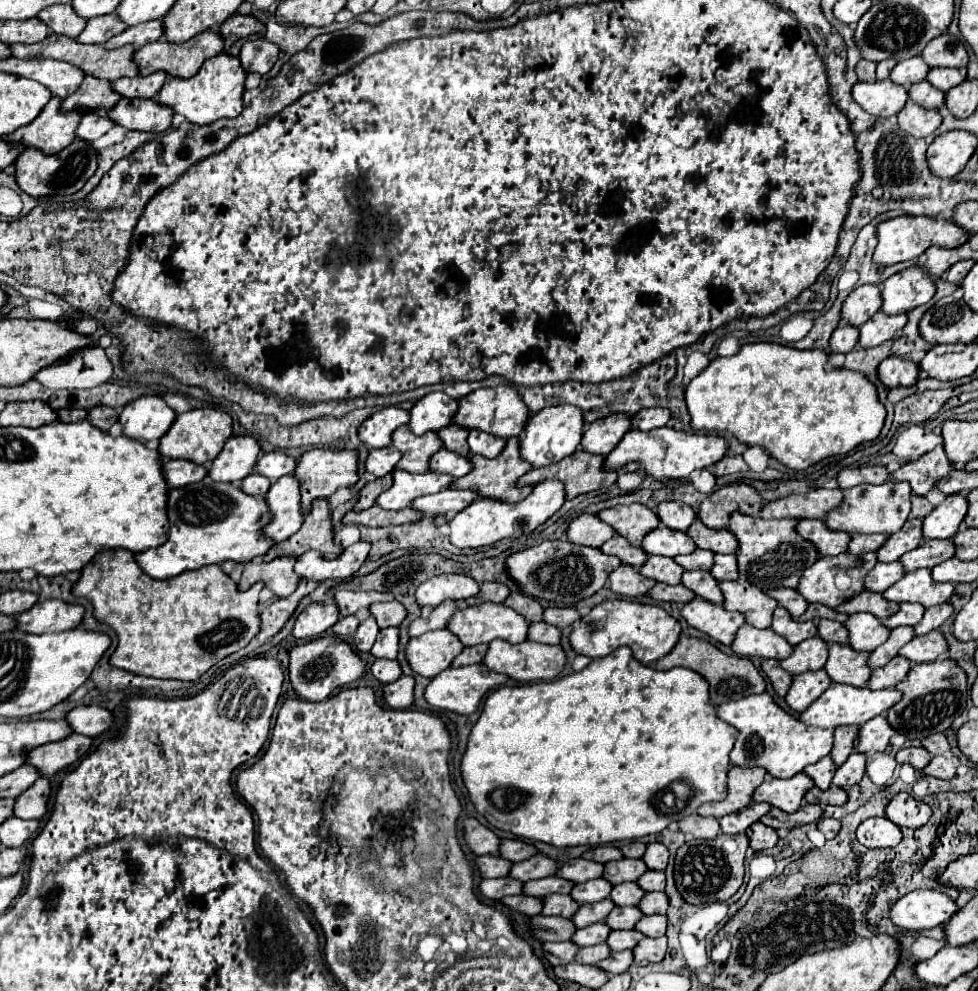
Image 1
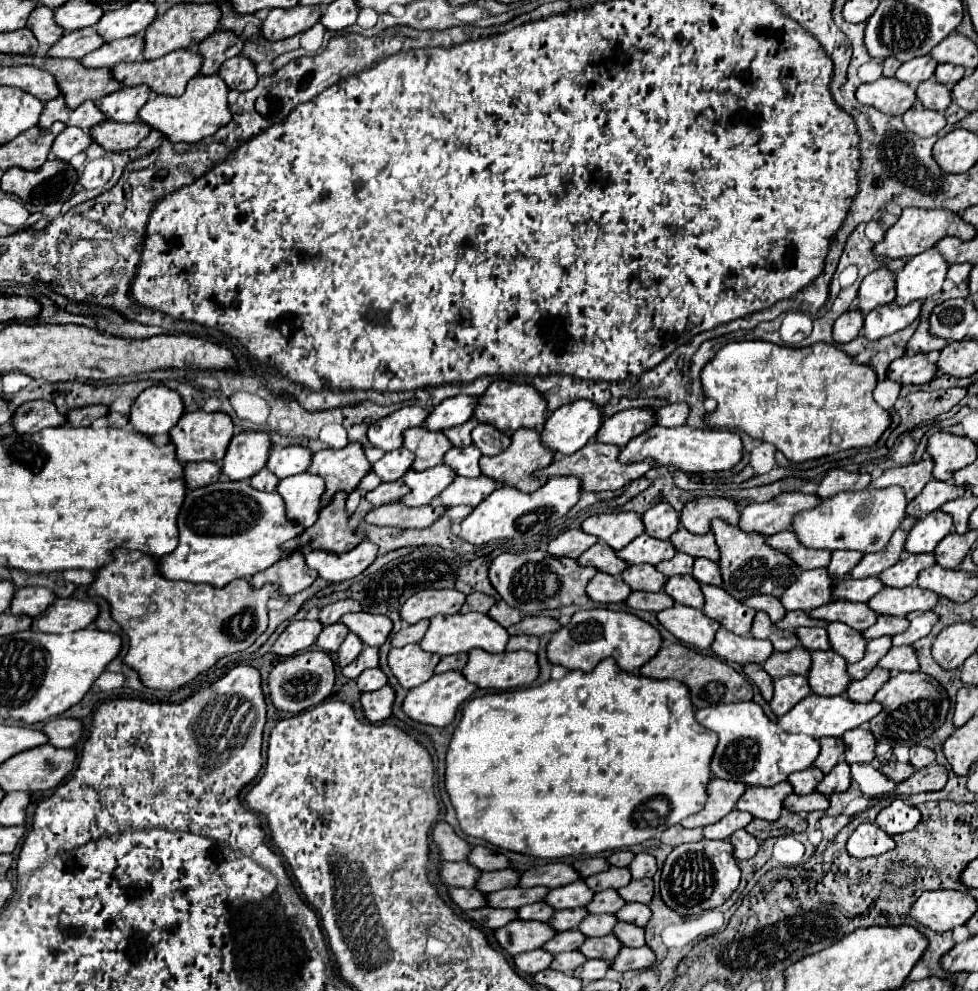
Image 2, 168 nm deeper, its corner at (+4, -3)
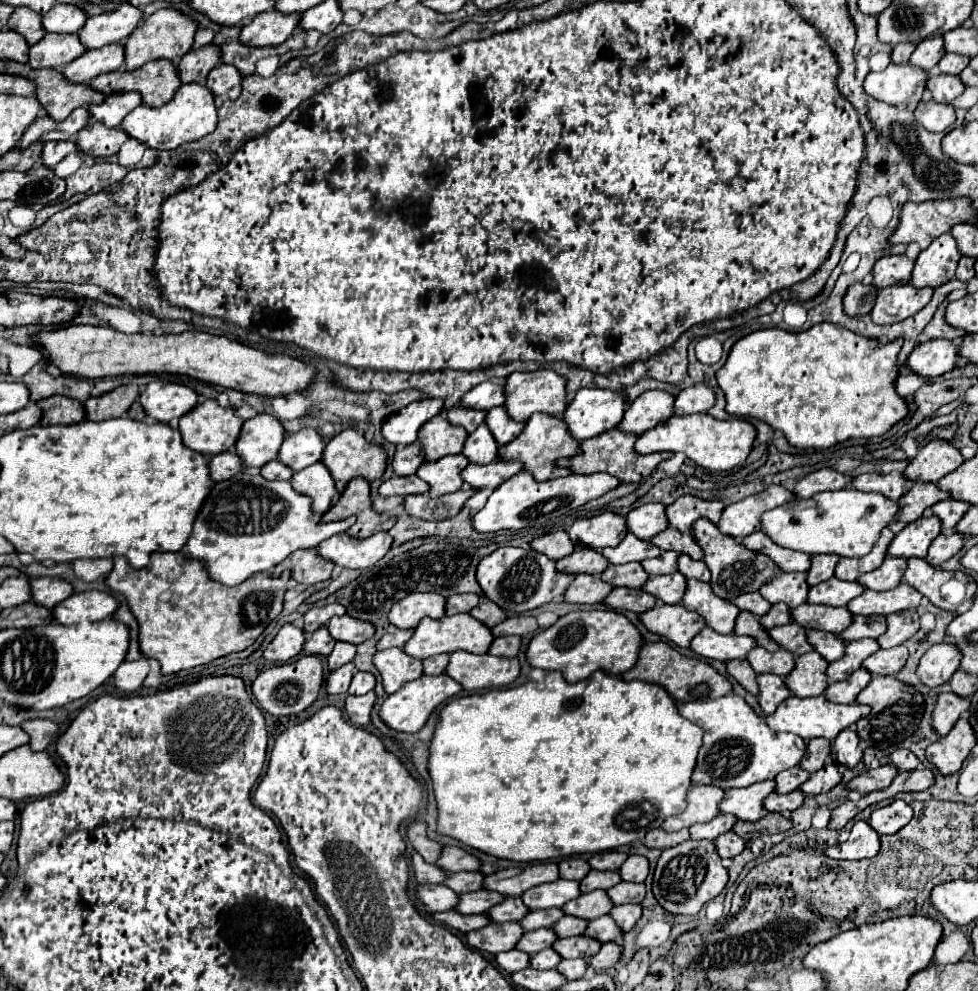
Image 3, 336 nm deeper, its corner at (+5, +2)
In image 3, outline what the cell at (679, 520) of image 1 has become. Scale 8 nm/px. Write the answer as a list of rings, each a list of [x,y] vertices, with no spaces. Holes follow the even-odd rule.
[[[648,503],[648,505],[640,505],[640,507],[632,509],[626,515],[628,533],[632,533],[644,541],[652,539],[654,535],[658,535],[660,531],[664,531],[668,527],[664,509],[666,507],[662,503]]]

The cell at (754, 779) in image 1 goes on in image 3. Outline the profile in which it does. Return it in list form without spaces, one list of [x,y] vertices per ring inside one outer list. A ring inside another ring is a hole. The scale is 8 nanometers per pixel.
[[[692,785],[686,795],[686,809],[680,815],[672,815],[664,821],[664,831],[678,831],[694,823],[708,823],[718,815],[718,801],[722,801],[724,791],[714,785]]]

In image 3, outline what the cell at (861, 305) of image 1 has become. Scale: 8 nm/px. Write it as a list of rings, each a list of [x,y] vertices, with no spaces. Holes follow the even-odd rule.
[[[886,255],[876,261],[874,265],[874,287],[890,287],[890,285],[904,285],[910,281],[914,269],[914,261],[906,255]]]

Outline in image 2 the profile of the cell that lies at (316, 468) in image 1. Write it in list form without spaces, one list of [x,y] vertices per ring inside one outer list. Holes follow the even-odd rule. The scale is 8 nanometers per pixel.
[[[349,444],[341,450],[319,450],[313,454],[313,460],[307,468],[309,474],[321,476],[325,480],[325,492],[321,498],[321,508],[331,502],[333,494],[343,490],[343,492],[353,492],[359,484],[359,480],[371,470],[371,464],[367,462],[361,444]]]

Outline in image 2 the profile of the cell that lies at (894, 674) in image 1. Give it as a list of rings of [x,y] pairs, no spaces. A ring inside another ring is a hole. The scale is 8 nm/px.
[[[877,666],[873,668],[865,678],[861,680],[853,680],[851,686],[847,688],[847,696],[853,700],[853,702],[869,702],[873,700],[873,696],[881,690],[881,686],[891,678],[891,672]]]

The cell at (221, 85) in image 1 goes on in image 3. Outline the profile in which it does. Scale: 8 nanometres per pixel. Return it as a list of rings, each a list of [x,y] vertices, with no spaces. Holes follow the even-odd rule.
[[[180,85],[166,105],[158,109],[140,105],[120,123],[120,129],[128,137],[144,143],[150,149],[172,151],[186,141],[202,139],[204,135],[212,133],[216,129],[216,121],[218,121],[218,109],[214,105],[214,95],[204,85]]]

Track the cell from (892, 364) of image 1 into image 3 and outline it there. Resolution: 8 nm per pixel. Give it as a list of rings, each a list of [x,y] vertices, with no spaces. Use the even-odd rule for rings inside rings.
[[[932,339],[920,343],[912,355],[908,357],[908,365],[914,373],[926,377],[938,377],[952,371],[958,363],[958,347],[954,347],[948,339]]]

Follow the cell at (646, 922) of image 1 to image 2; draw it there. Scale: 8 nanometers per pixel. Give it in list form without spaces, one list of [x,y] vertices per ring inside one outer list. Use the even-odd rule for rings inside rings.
[[[617,922],[613,934],[623,942],[623,946],[643,946],[645,944],[645,928],[635,926],[631,922]]]

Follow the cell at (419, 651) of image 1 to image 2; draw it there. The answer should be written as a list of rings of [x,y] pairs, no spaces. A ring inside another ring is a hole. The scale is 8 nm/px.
[[[407,644],[403,648],[391,648],[389,652],[389,668],[405,688],[415,688],[423,682],[427,682],[435,666],[439,664],[441,656],[425,652],[419,644]]]

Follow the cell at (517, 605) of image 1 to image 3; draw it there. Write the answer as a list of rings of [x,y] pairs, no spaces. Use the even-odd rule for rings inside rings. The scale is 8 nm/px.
[[[482,599],[482,601],[480,601],[480,605],[478,605],[478,607],[474,607],[474,609],[470,611],[470,615],[472,615],[474,619],[478,619],[480,623],[484,623],[486,627],[498,625],[500,621],[504,621],[504,619],[506,619],[504,611],[502,611],[498,605],[494,605],[492,601],[486,601],[486,599]]]

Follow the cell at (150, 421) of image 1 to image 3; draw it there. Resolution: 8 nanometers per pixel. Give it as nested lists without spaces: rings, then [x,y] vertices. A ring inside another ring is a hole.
[[[152,381],[148,383],[146,391],[140,393],[140,403],[152,419],[168,423],[172,417],[190,413],[198,403],[198,393],[188,385],[172,381]]]

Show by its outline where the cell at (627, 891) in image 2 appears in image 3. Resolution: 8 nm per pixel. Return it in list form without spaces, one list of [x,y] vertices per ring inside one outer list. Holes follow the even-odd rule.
[[[622,881],[618,885],[614,885],[610,891],[606,891],[606,895],[610,897],[610,901],[614,905],[624,905],[624,903],[642,903],[644,899],[644,883],[628,883]]]

